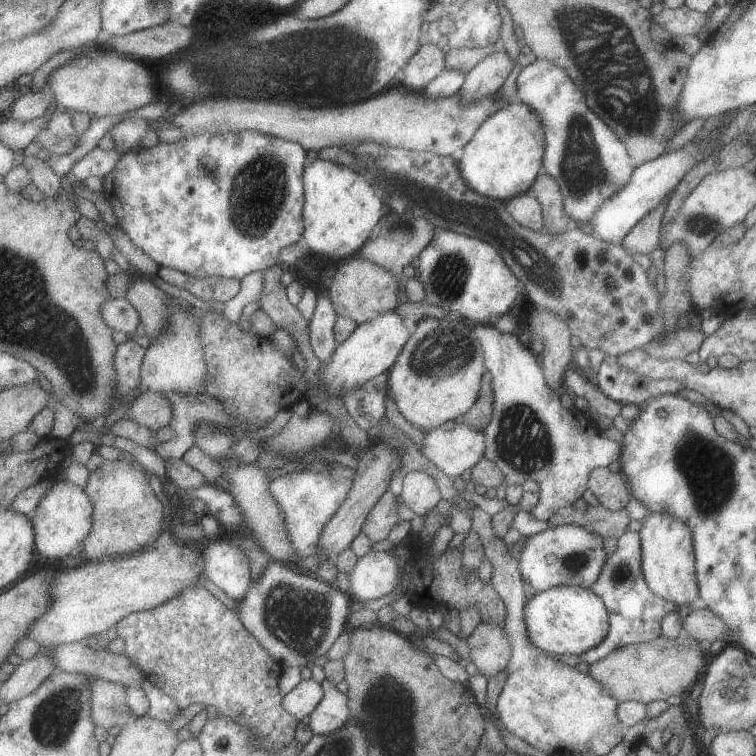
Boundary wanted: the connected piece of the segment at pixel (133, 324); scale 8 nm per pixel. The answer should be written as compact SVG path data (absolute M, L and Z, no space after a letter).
M111 297L104 304L103 313L103 318L109 328L124 332L128 337L135 334L141 326L141 315L127 297Z

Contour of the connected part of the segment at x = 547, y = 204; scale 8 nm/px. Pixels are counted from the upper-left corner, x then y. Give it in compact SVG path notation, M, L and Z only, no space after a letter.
M547 173L540 174L531 192L536 194L541 201L542 218L544 219L543 232L554 235L577 228L577 224L563 210L562 196L552 176Z

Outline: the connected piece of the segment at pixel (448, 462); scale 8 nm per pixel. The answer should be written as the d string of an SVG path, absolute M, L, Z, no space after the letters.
M461 423L450 431L437 427L426 432L421 449L445 474L455 478L483 460L487 440L483 429Z

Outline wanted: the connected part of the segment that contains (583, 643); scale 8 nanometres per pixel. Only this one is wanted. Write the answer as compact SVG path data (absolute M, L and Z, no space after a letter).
M558 586L537 593L525 607L528 636L547 654L580 655L601 644L608 631L608 612L599 595L581 587Z

